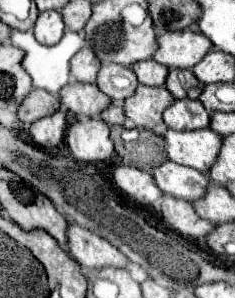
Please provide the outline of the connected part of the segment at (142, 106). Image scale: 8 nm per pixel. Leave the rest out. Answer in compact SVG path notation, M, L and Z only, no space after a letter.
M139 84L135 94L129 96L125 100L125 116L129 120L135 122L137 128L147 128L151 130L155 124L163 122L161 114L165 110L165 106L169 106L169 102L173 102L175 98L169 94L169 90L165 86L143 86Z

